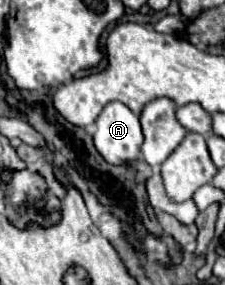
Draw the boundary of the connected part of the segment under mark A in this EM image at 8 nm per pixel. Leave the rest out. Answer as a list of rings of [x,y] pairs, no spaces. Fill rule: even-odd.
[[[119,101],[107,103],[95,125],[97,131],[93,135],[93,141],[105,161],[119,165],[139,157],[143,133],[139,117],[127,105]]]

